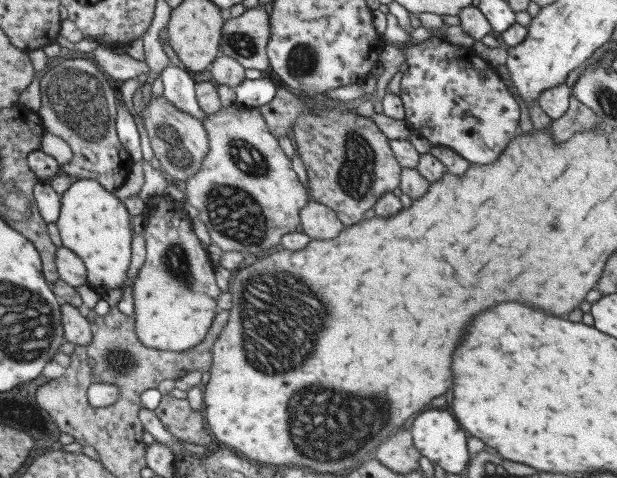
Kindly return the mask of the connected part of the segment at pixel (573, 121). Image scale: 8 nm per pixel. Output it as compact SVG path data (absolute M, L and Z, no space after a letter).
M570 94L568 108L558 119L551 120L549 132L553 143L570 139L575 133L584 133L600 124L596 114L590 108L580 104L574 94Z

